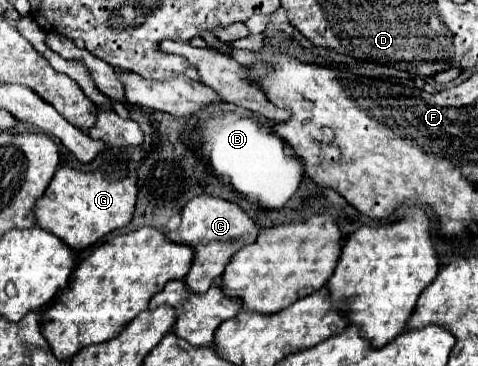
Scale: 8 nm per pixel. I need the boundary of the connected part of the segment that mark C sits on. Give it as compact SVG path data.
M197 195L193 197L181 211L181 225L179 229L167 233L167 237L175 243L187 243L193 247L193 267L189 269L185 283L191 291L207 291L211 283L217 283L225 271L225 265L241 247L253 243L257 239L259 227L257 223L237 205L219 197L211 195Z

